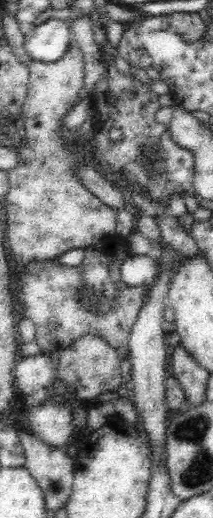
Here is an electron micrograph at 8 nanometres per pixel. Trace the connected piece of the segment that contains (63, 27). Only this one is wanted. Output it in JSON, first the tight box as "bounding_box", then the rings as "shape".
{"bounding_box":[23,19,72,62],"shape":[[[48,19],[23,28],[24,49],[34,61],[56,62],[72,45],[69,23],[60,19]]]}

